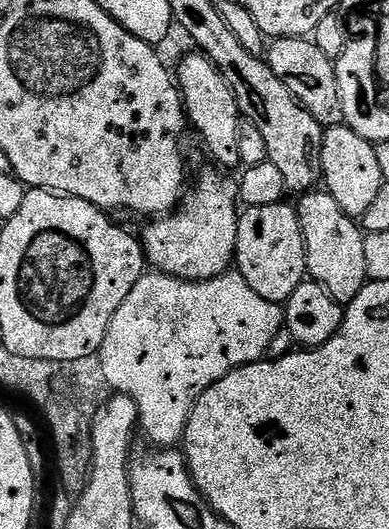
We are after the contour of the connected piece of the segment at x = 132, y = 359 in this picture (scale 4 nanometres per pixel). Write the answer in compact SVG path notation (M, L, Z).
M147 271L142 274L142 278L138 280L136 287L132 287L128 299L124 299L124 303L120 303L120 311L116 311L116 315L112 315L112 323L108 323L108 335L104 335L104 343L96 356L102 363L102 381L105 384L110 384L114 388L111 390L115 394L134 399L138 408L138 424L141 436L143 433L150 440L147 442L151 446L160 449L173 449L186 434L186 424L190 418L190 412L194 404L200 399L200 395L204 395L204 391L208 391L208 387L212 387L212 383L224 379L224 375L228 375L248 363L263 360L266 357L269 345L272 344L272 339L276 339L276 335L283 327L283 306L279 302L269 301L268 299L263 299L260 295L256 295L256 291L252 291L252 287L248 287L246 280L237 271L227 271L221 273L219 277L213 277L207 281L185 281L167 273Z

